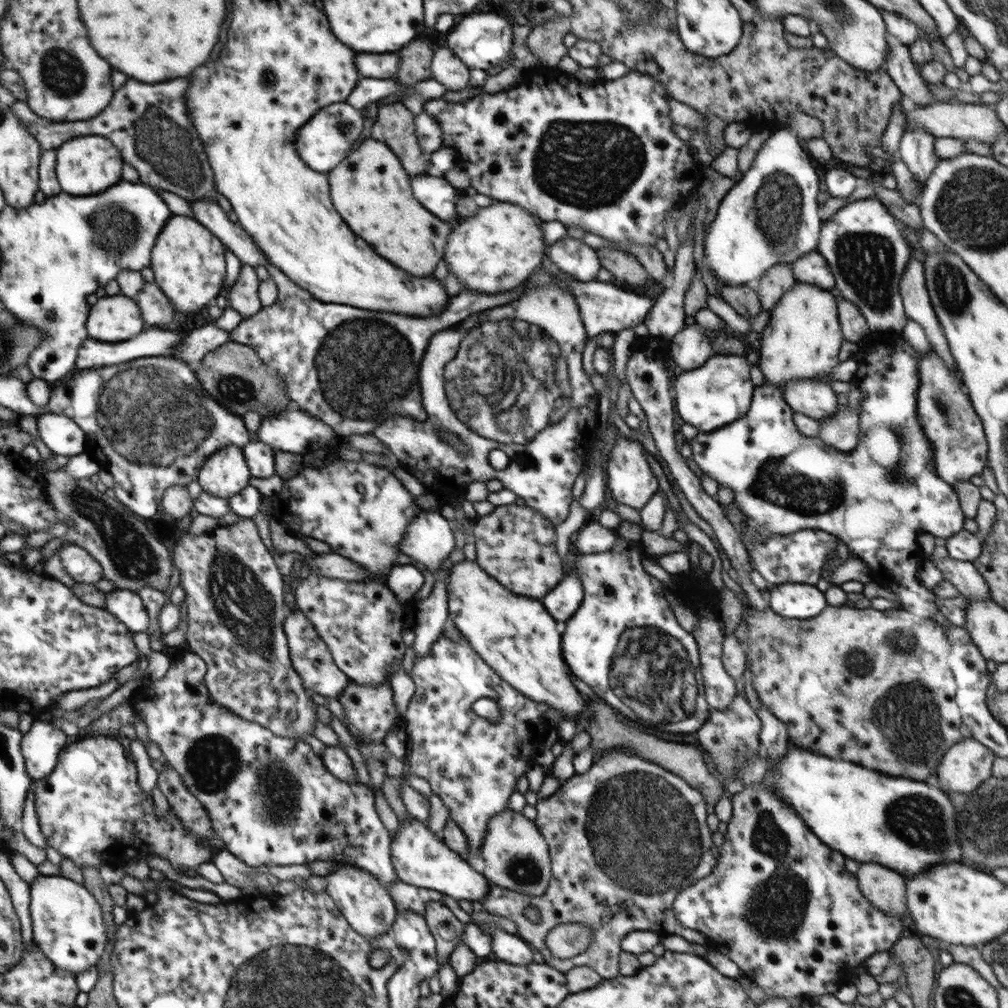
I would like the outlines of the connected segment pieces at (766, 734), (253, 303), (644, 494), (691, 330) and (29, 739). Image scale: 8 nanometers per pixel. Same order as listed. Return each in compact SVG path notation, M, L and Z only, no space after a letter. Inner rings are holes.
M763 704L756 710L761 720L759 739L766 747L767 755L771 760L780 760L788 752L789 738L784 722L778 720Z
M242 265L234 284L227 291L229 306L244 319L254 317L263 307L259 299L259 280L254 267Z
M618 433L612 444L612 454L610 454L610 460L606 464L605 472L607 487L612 498L617 503L626 504L626 506L638 511L658 490L658 479L656 479L656 474L652 472L644 453L645 448L640 441L627 439L622 433Z
M696 324L686 325L670 340L670 361L682 370L692 370L712 356L712 345L705 331Z
M34 720L22 740L22 751L32 779L46 778L55 769L59 754L67 744L66 736L63 729L54 728L51 722Z

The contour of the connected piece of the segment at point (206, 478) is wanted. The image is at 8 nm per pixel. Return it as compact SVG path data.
M226 446L207 459L197 481L204 492L228 499L246 488L251 476L243 449Z

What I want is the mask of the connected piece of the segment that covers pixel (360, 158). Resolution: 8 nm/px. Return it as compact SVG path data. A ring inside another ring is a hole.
M372 137L364 139L326 175L330 180L332 202L344 222L382 258L416 276L434 272L436 264L444 258L451 228L446 221L418 204L410 190L410 176L389 146Z

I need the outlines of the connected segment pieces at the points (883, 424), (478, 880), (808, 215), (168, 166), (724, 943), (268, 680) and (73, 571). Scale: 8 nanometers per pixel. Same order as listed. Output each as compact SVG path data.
M870 332L867 334L867 339L861 340L861 347L858 348L858 350L852 355L852 358L858 362L858 370L855 374L855 382L858 387L858 389L862 392L862 397L864 397L864 400L862 400L862 408L860 409L859 414L859 426L860 426L860 444L857 446L856 450L854 452L848 454L848 453L840 453L837 452L835 449L832 449L830 446L826 446L820 439L816 437L804 437L804 434L801 434L798 429L796 429L796 426L794 425L793 420L793 410L790 409L790 406L786 404L784 401L784 398L782 397L782 394L776 386L768 386L767 384L762 385L761 387L756 387L753 394L753 403L750 406L750 409L748 409L748 413L740 418L739 420L736 420L735 422L732 422L731 424L728 424L728 426L724 426L723 428L717 429L716 431L711 431L710 433L699 433L694 437L694 439L690 440L684 440L681 439L681 441L685 441L686 443L689 443L691 446L692 451L692 460L699 466L702 473L706 473L709 477L712 477L716 482L719 482L719 484L725 484L728 486L728 488L732 488L734 490L734 502L739 506L739 509L742 513L745 514L744 522L746 522L746 533L744 533L744 539L748 539L749 541L752 541L755 543L756 541L764 541L768 538L772 538L772 536L786 536L786 534L792 534L798 532L798 530L816 530L816 531L823 531L827 534L830 534L837 539L842 540L846 546L848 546L848 550L850 553L852 553L856 558L862 560L862 562L865 562L867 564L867 567L869 568L870 572L878 572L878 576L874 576L873 580L878 581L880 584L883 584L884 587L890 588L898 598L903 602L903 605L901 608L904 608L906 611L914 613L918 617L926 618L930 621L934 621L937 623L933 618L933 614L938 611L936 604L934 603L936 595L932 592L926 589L924 585L921 583L918 578L914 578L916 576L916 572L918 570L921 570L924 560L928 558L928 556L922 552L922 549L920 548L920 545L918 544L918 534L920 533L928 533L936 537L942 537L947 539L948 537L954 536L954 534L960 532L963 530L963 524L964 524L964 513L961 509L961 504L959 503L959 496L957 495L957 491L953 488L953 486L949 486L949 484L942 480L942 477L934 472L934 450L932 450L932 443L929 442L929 440L924 436L924 432L922 432L922 426L920 426L920 422L918 422L918 418L916 418L916 391L918 391L918 384L919 384L919 352L916 351L907 341L904 341L902 336L899 333L881 333L881 332Z
M409 816L410 821L400 823L396 837L391 837L391 859L398 880L418 888L436 890L453 899L471 901L479 907L488 895L488 881L469 866L438 835L432 833L426 822Z
M787 126L773 130L763 143L749 171L739 175L736 185L720 201L715 217L707 223L704 234L705 259L714 276L728 286L746 285L758 280L774 265L791 265L798 258L817 250L823 222L816 197L820 178L803 142Z
M178 78L170 82L144 84L128 80L114 92L112 102L100 114L84 122L48 122L41 118L24 100L16 100L12 109L28 126L44 150L54 150L76 136L100 135L116 142L124 150L124 160L138 170L142 183L152 189L177 194L184 200L215 198L214 172L207 159L206 147L191 120L186 90L190 80Z
M766 785L735 793L731 802L732 818L716 870L674 900L672 914L684 928L704 934L712 950L726 954L766 994L783 999L834 994L843 982L839 972L856 968L874 953L893 949L903 936L901 919L876 909L862 895L856 875L845 869L847 857L824 844L790 805Z
M244 518L231 526L218 526L200 536L191 535L187 531L179 538L174 554L188 612L185 638L191 651L207 664L204 684L211 699L244 720L259 723L284 738L304 741L313 734L313 728L319 721L316 716L317 704L306 693L302 677L292 668L283 627L290 609L284 603L282 578L272 554L262 543L253 518Z
M67 544L59 552L64 572L75 582L94 584L103 579L103 568L100 563L88 554L81 546Z

